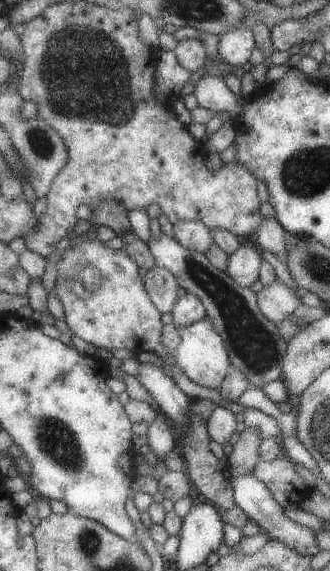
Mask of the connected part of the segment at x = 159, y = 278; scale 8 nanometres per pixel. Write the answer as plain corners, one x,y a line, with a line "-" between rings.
155,267
144,272
144,279
150,295
153,297
157,308
164,312
172,312
179,300
181,286
178,278
168,268

